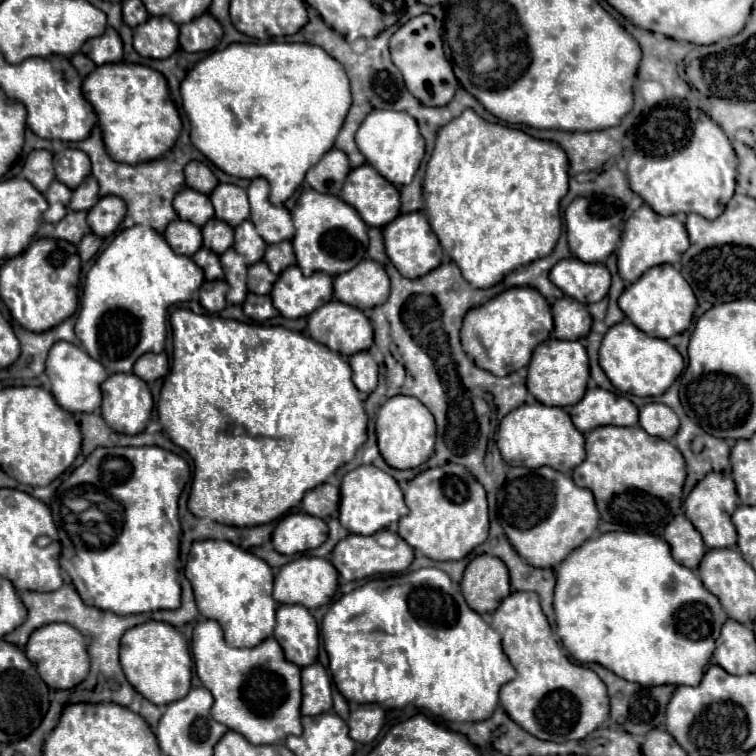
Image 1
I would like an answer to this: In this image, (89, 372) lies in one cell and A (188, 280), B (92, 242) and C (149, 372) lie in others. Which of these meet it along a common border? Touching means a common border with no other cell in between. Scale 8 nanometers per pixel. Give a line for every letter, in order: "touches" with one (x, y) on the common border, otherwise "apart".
A: touches (95, 359)
B: apart
C: apart

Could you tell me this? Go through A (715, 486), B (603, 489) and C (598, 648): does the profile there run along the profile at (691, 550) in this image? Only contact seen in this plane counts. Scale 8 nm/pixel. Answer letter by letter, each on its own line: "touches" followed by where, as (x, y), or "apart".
A: touches (695, 529)
B: touches (669, 522)
C: touches (674, 558)

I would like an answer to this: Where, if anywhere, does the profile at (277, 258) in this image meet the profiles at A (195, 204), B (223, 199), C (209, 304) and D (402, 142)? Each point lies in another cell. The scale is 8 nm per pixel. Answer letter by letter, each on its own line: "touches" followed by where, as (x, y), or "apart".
A: apart
B: apart
C: apart
D: apart

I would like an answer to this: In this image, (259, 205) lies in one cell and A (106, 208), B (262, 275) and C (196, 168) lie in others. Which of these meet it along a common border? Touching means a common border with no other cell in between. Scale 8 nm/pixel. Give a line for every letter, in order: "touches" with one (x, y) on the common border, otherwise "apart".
A: apart
B: apart
C: apart

